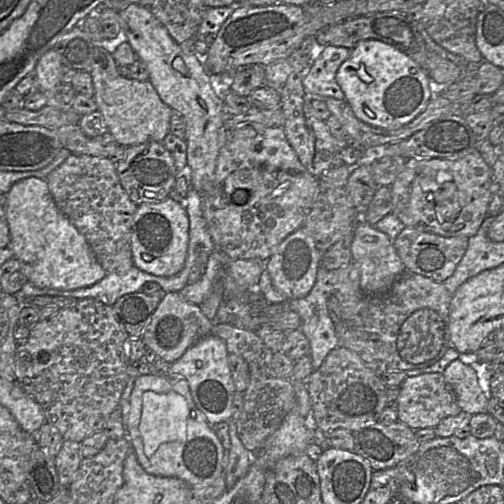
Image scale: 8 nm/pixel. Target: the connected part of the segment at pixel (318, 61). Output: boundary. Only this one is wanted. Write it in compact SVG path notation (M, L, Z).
M325 45L314 51L314 61L302 81L309 96L345 100L344 92L336 81L336 73L349 57L351 50L340 46Z

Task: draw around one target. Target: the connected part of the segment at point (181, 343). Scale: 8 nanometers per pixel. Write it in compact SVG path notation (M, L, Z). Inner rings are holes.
M178 292L165 293L147 323L142 339L158 357L168 363L179 359L184 352L203 337L212 334L214 322L208 319L199 305L181 297Z

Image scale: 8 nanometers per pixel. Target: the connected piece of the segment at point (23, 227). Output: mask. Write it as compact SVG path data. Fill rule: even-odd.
M46 179L17 181L6 194L5 211L14 257L23 264L23 273L34 285L75 290L92 286L107 275L84 235L56 205Z

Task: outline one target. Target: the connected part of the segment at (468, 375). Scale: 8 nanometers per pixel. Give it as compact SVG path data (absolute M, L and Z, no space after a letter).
M456 359L446 367L443 376L454 392L462 412L468 416L487 412L488 399L481 390L476 370L471 365Z

